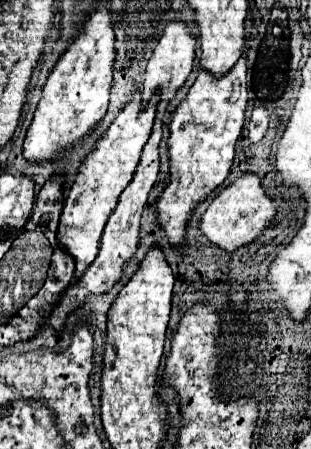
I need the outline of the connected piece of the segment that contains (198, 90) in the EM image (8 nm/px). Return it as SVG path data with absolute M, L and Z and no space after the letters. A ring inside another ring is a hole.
M247 54L237 60L235 68L231 68L225 76L213 76L211 72L199 70L195 84L189 88L187 96L181 100L177 110L173 112L173 120L169 124L169 156L171 156L171 182L159 198L157 216L163 230L169 236L171 246L179 246L185 240L185 224L197 206L213 188L217 188L229 174L233 158L235 158L235 142L241 136L245 108L247 108ZM237 90L237 100L233 102L233 94Z

